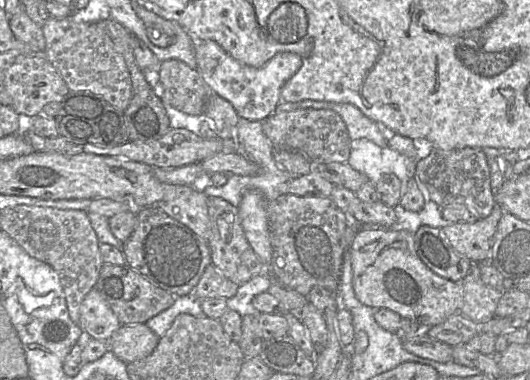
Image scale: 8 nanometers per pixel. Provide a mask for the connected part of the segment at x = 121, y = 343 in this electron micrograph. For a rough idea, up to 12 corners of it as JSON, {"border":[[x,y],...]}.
{"border":[[145,323],[120,326],[108,347],[126,364],[149,356],[158,337]]}

